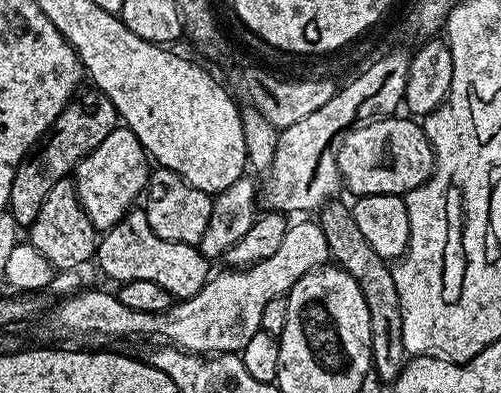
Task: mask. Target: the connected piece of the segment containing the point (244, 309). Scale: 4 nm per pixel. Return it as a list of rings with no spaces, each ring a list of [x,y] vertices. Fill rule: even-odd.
[[[303,218],[300,224],[292,223],[288,227],[281,247],[269,258],[252,264],[249,268],[238,270],[223,270],[223,273],[212,275],[205,287],[197,294],[193,294],[187,300],[172,303],[165,312],[157,314],[145,314],[141,310],[129,310],[129,306],[119,301],[118,295],[111,292],[79,292],[68,300],[63,300],[54,305],[51,311],[46,313],[47,332],[52,336],[52,341],[67,342],[63,340],[123,340],[126,336],[156,336],[156,341],[166,342],[176,348],[182,348],[184,352],[197,352],[200,354],[218,354],[229,352],[242,353],[245,342],[253,338],[253,334],[261,331],[261,314],[265,310],[265,302],[269,298],[286,296],[292,286],[305,274],[312,272],[314,268],[324,267],[330,257],[330,248],[326,244],[325,234],[318,223],[311,218]]]

